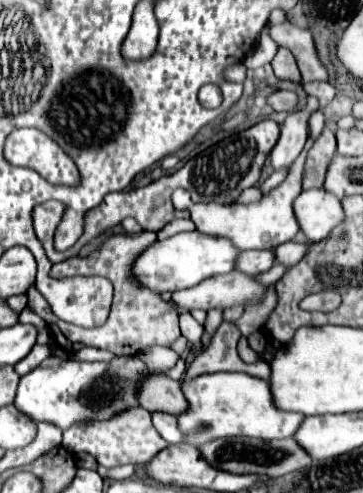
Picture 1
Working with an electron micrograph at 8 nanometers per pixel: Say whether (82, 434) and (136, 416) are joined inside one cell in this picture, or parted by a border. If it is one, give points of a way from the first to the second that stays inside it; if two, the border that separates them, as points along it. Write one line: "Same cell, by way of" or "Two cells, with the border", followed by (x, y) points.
Same cell, by way of (107, 425)

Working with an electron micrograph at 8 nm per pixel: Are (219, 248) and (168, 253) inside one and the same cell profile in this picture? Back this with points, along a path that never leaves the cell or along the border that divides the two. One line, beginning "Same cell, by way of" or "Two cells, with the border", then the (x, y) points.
Same cell, by way of (193, 255)

